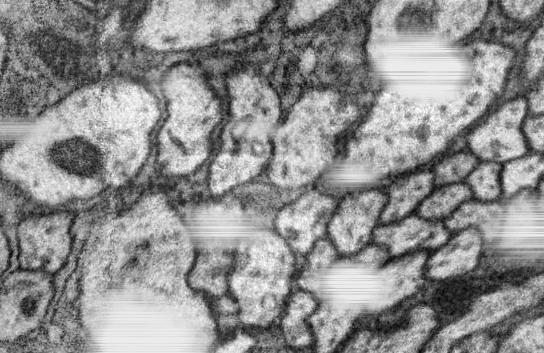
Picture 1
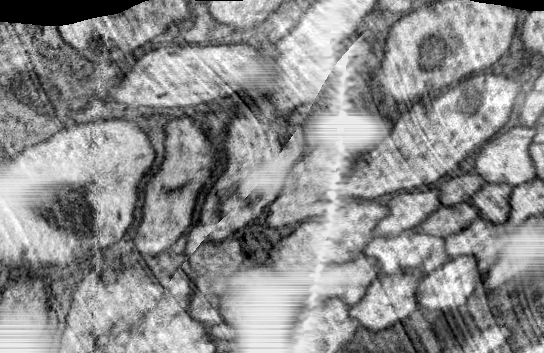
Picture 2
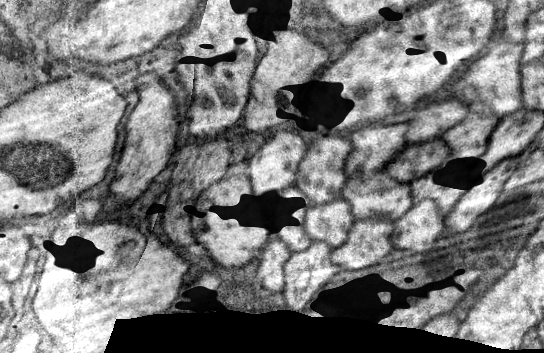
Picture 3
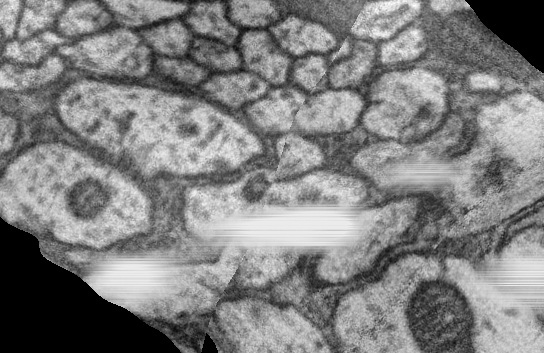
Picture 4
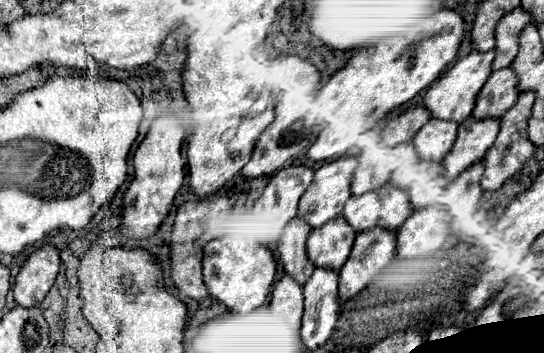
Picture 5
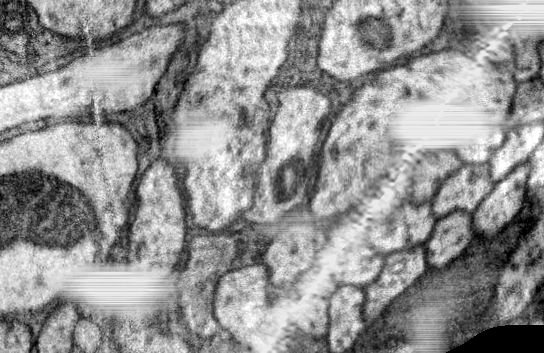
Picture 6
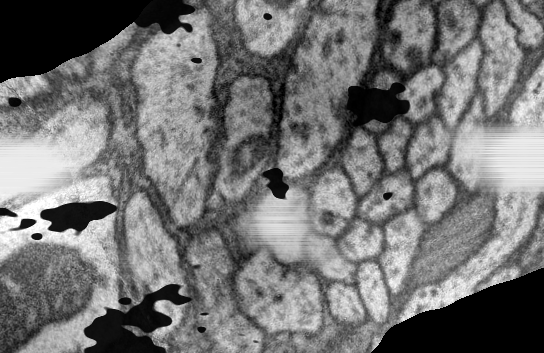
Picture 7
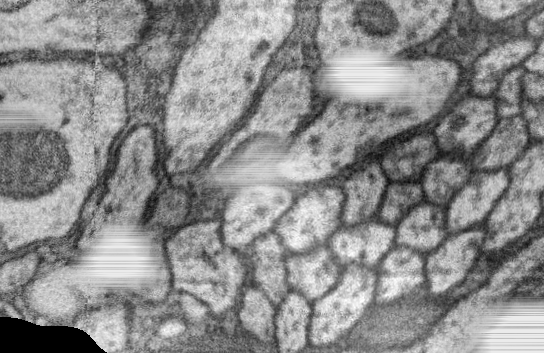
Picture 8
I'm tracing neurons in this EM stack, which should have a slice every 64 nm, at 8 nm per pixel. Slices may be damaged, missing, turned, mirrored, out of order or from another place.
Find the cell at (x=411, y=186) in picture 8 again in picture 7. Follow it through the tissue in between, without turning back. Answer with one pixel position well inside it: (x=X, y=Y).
(x=392, y=145)

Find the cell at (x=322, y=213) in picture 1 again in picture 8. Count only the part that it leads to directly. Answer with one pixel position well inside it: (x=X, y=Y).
(x=250, y=211)

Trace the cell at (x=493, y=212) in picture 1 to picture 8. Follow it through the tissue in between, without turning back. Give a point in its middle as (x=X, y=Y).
(x=424, y=230)

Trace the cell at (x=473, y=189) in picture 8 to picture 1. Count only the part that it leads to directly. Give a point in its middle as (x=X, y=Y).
(x=520, y=175)

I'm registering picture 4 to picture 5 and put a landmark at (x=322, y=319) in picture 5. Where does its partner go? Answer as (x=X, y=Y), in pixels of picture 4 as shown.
(x=394, y=9)

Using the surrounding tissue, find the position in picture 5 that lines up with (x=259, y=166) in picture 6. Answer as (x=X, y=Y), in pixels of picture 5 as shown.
(x=259, y=132)

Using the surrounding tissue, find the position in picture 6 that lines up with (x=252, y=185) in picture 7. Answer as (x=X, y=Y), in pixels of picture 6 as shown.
(x=277, y=221)

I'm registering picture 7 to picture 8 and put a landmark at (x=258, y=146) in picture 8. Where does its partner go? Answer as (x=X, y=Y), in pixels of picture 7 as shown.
(x=243, y=157)

